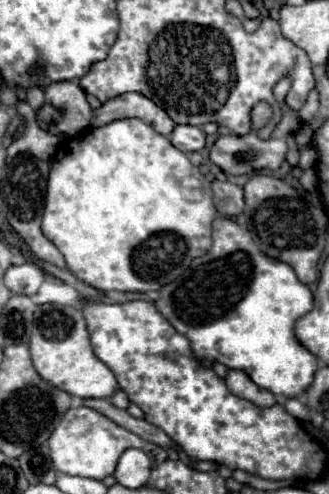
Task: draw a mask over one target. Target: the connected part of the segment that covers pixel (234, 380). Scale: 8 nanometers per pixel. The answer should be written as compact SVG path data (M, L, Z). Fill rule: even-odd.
M229 370L225 376L225 384L227 388L239 396L239 398L247 398L257 406L273 406L277 400L269 390L261 390L245 372L241 370Z

